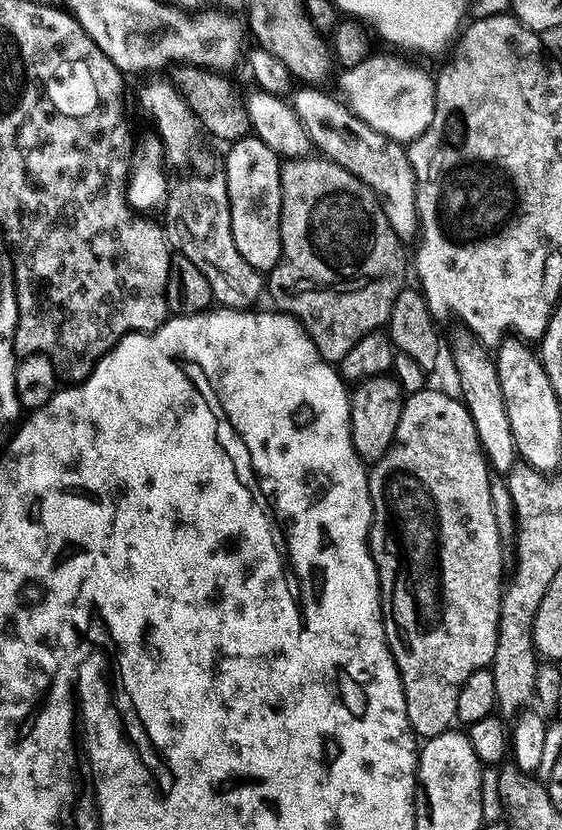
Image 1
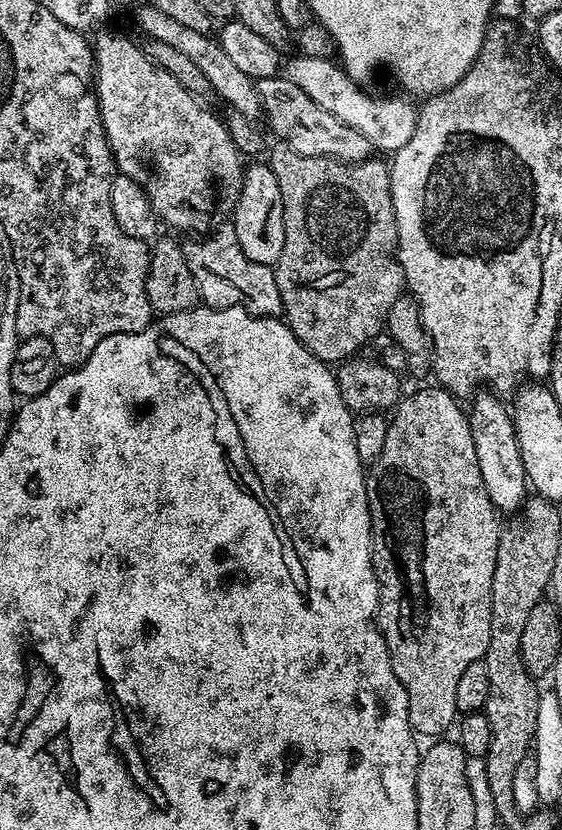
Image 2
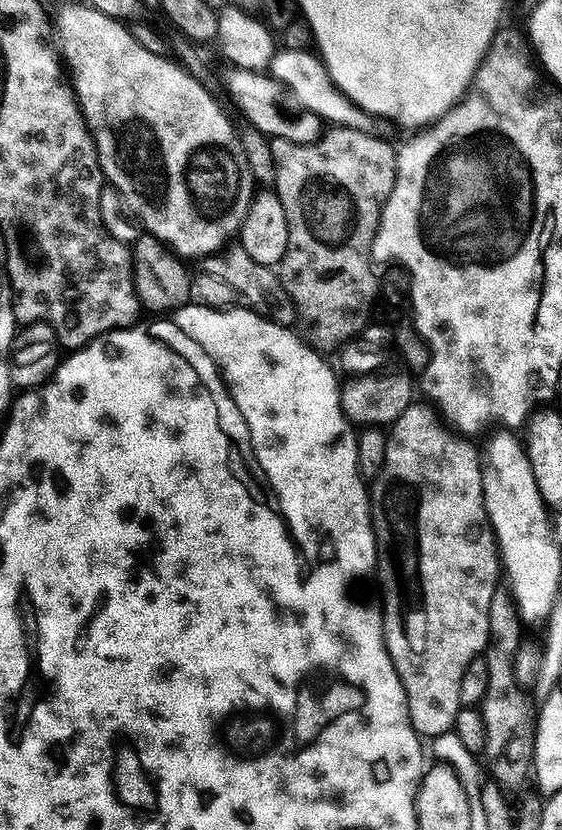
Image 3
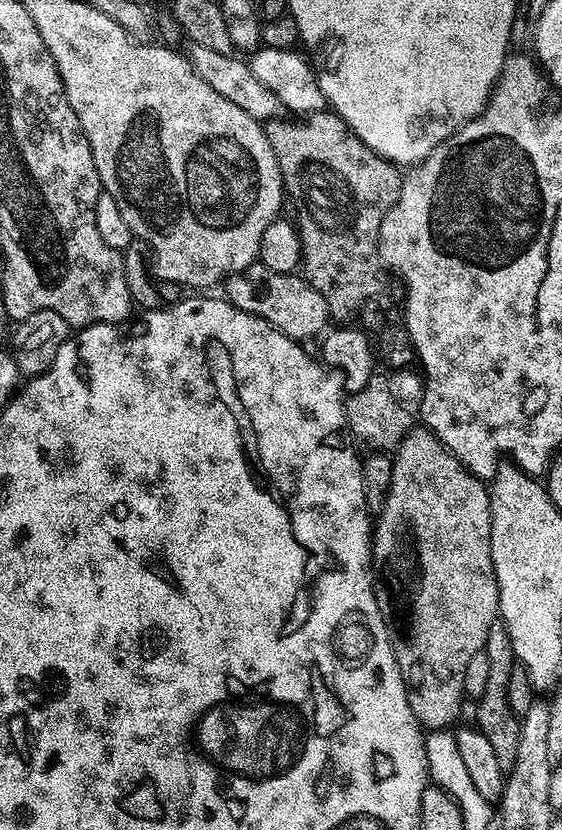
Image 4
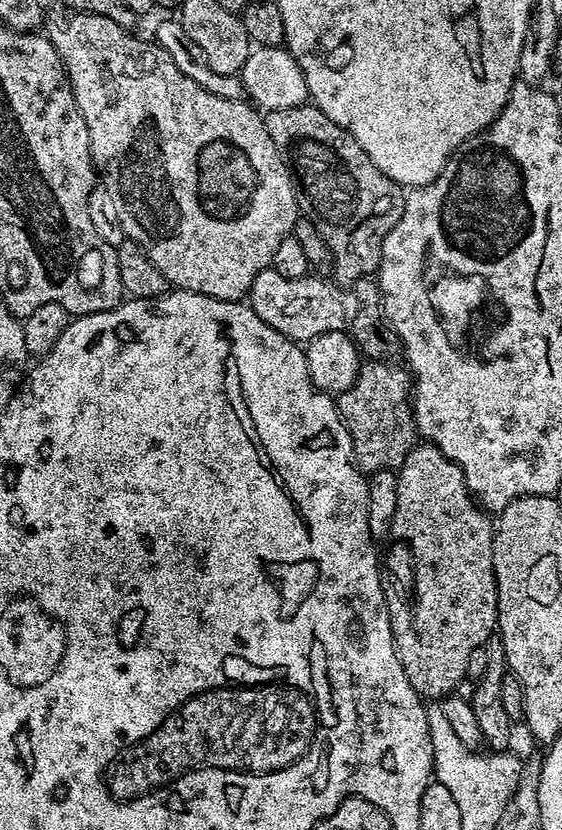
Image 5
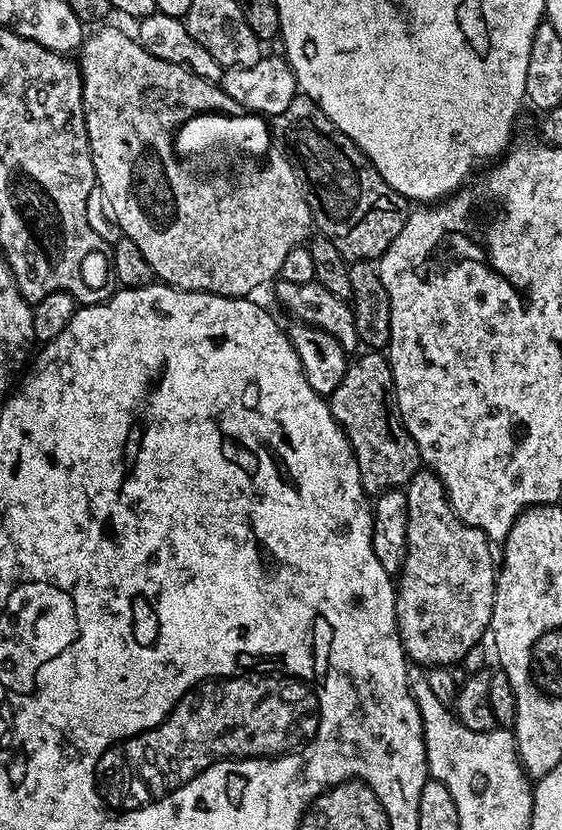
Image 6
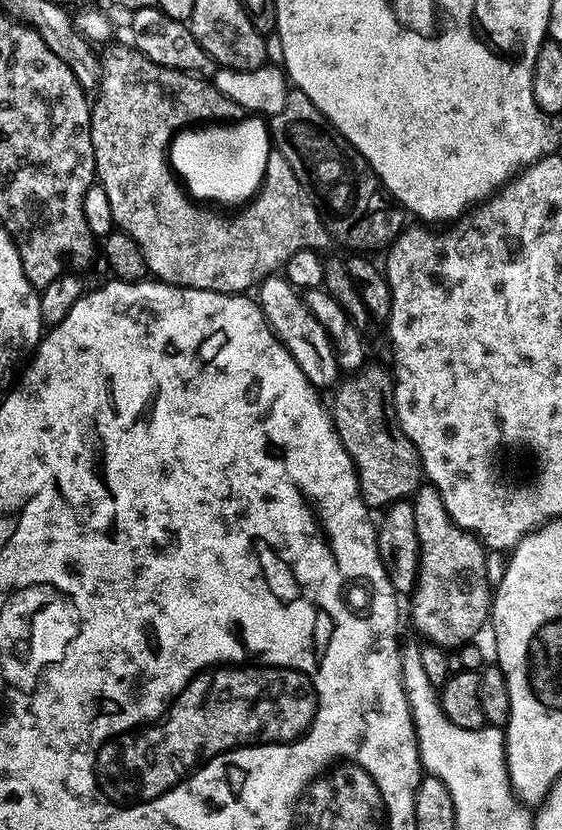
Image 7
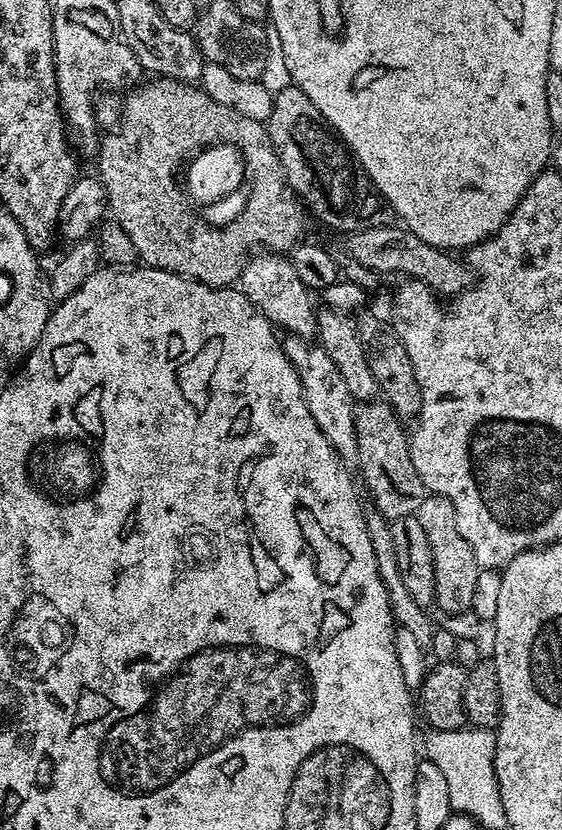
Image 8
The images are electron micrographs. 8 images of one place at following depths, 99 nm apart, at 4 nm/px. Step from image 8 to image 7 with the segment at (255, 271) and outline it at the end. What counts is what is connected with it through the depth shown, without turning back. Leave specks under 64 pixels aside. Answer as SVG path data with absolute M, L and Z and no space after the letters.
M273 274L260 281L259 292L258 303L272 327L272 333L280 339L282 346L286 346L294 362L298 362L298 370L302 370L302 374L306 374L306 378L317 389L324 390L324 387L332 383L335 385L342 372L340 363L336 360L336 350L332 347L332 340L326 334L322 322L314 318L301 289L284 279L283 275Z

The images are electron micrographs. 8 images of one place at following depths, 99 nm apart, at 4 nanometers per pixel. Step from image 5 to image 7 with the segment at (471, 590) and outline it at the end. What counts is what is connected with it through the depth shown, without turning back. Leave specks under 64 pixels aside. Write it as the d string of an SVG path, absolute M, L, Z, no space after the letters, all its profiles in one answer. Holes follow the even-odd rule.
M421 483L410 502L414 506L414 526L422 534L419 579L422 586L416 586L410 593L412 620L421 637L445 650L456 650L469 643L490 616L494 588L491 583L488 585L486 549L477 536L459 528L450 518L446 502L442 502L442 494L434 485ZM428 534L436 534L434 548L430 548Z

